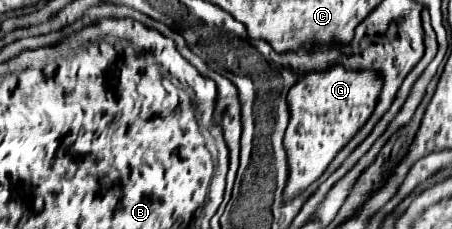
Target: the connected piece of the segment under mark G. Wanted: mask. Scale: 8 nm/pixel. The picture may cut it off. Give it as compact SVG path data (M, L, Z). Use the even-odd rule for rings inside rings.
M339 64L325 72L313 72L305 78L299 78L299 82L291 88L287 96L291 110L291 120L285 132L285 150L289 164L285 188L287 196L299 194L325 172L327 164L371 116L381 86L383 80L375 74L343 70L343 66Z

